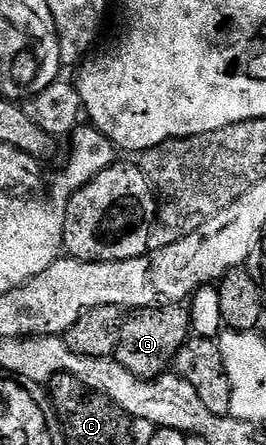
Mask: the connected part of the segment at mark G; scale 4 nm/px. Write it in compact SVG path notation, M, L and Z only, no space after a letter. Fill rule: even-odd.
M184 305L152 306L149 310L130 313L125 319L115 361L137 378L160 378L173 365L173 358L191 337L190 311Z

